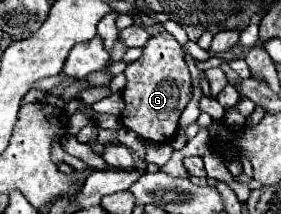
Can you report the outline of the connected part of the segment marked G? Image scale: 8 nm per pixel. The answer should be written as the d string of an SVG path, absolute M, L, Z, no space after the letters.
M169 32L151 36L143 46L141 58L127 66L125 76L127 84L123 90L123 100L127 104L121 114L123 126L133 130L143 140L169 142L177 132L181 112L191 100L191 76L183 60L183 48Z

